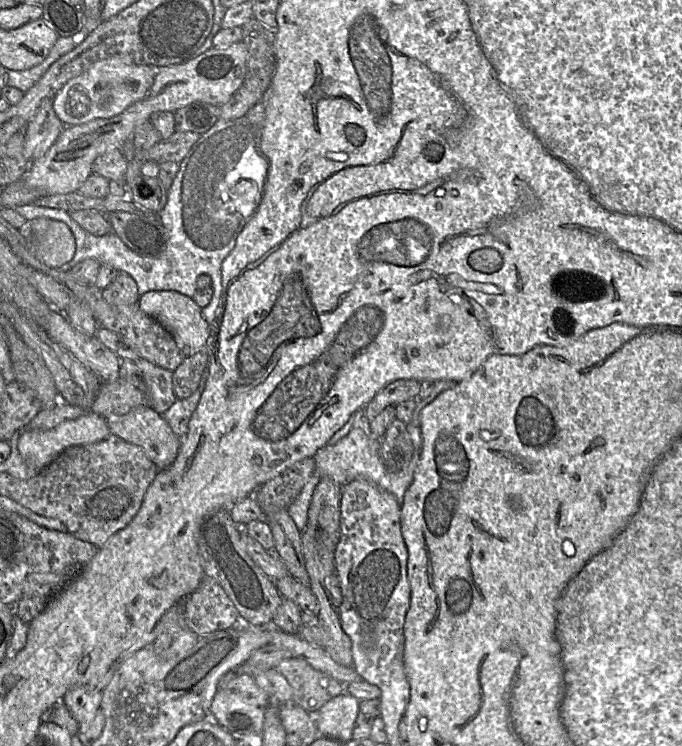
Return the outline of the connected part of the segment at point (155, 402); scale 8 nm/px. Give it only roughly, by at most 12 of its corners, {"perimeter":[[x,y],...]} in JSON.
{"perimeter":[[140,358],[147,403],[164,414],[175,402],[173,372]]}

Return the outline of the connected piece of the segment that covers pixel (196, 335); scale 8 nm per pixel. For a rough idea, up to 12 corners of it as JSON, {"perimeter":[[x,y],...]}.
{"perimeter":[[150,291],[138,306],[186,356],[206,349],[209,324],[192,298]]}

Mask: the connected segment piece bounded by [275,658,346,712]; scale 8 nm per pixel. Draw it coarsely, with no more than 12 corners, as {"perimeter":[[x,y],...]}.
{"perimeter":[[301,658],[275,668],[293,689],[295,705],[318,712],[345,684]]}

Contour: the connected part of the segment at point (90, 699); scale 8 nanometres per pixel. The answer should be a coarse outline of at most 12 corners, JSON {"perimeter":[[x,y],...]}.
{"perimeter":[[76,686],[62,699],[73,718],[88,725],[101,690]]}

